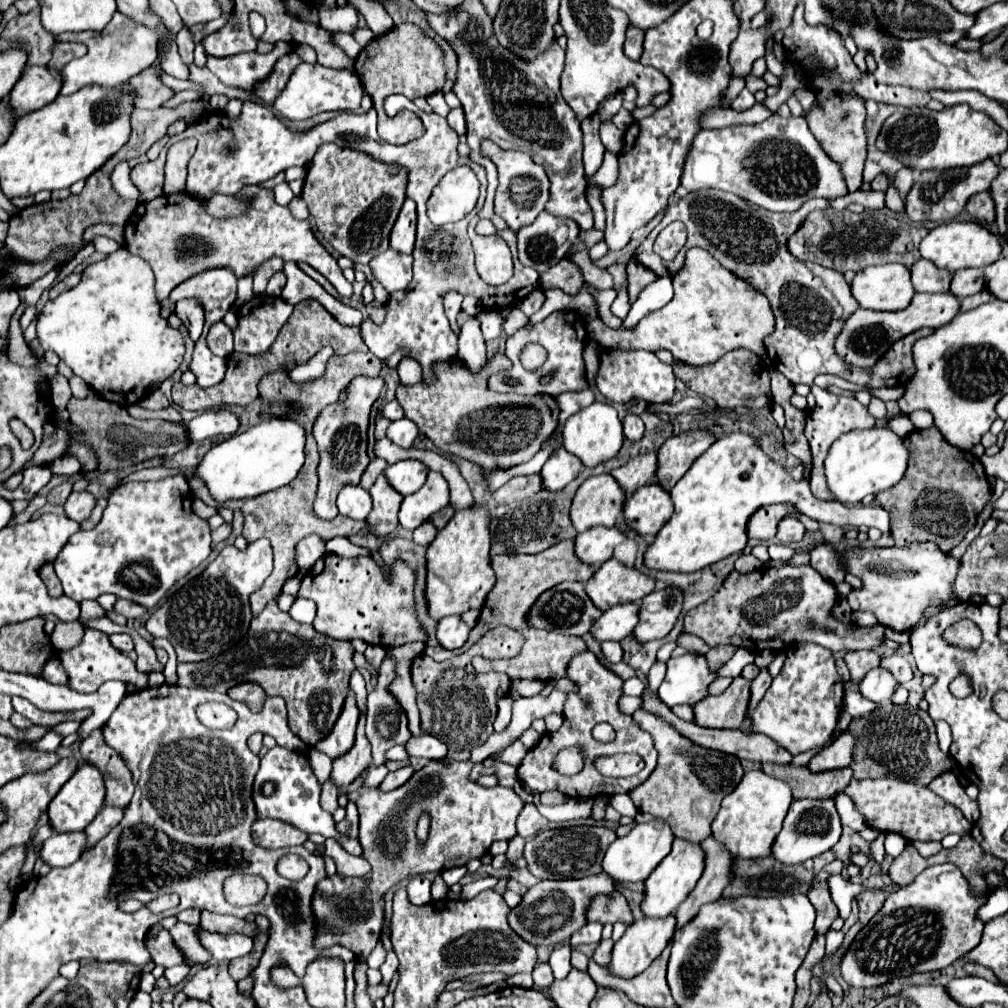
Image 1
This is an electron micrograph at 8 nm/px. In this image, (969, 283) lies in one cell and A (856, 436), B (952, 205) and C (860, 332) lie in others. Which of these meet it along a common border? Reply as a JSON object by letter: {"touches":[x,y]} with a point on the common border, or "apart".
{"A":"apart","B":"apart","C":{"touches":[954,294]}}

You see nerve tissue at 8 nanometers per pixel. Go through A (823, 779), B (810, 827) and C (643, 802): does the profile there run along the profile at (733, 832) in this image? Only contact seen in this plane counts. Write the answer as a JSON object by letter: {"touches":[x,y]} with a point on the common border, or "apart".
{"A":{"touches":[780,778]},"B":{"touches":[780,828]},"C":{"touches":[720,804]}}

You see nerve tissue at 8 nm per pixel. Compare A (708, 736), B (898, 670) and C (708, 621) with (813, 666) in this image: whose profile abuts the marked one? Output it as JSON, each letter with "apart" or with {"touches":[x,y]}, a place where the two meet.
{"A":{"touches":[775,741]},"B":"apart","C":{"touches":[811,642]}}

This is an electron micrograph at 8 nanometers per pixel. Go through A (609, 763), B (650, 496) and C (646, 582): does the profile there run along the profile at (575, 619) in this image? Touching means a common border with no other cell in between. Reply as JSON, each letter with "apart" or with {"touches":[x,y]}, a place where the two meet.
{"A":"apart","B":"apart","C":{"touches":[591,598]}}

